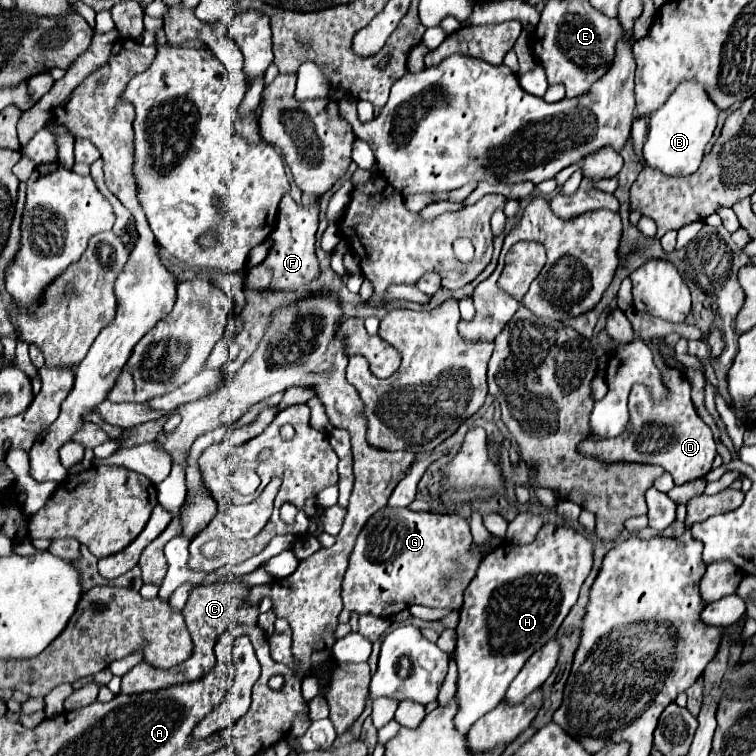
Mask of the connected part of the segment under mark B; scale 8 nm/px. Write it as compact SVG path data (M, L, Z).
M682 81L674 89L666 105L650 115L648 137L642 149L644 163L654 169L660 169L666 175L694 173L702 161L704 147L708 145L716 129L718 113L720 109L712 103L712 99L698 81Z

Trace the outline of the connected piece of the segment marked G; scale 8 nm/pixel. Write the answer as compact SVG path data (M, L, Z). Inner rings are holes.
M384 507L358 533L342 581L344 609L338 620L348 623L350 613L370 613L390 619L410 605L459 610L464 590L476 575L480 561L472 553L470 527L464 517ZM444 575L450 579L446 587L442 583Z

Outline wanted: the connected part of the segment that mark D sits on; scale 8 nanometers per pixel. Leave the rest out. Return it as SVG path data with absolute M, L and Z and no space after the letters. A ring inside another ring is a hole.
M676 367L662 369L662 381L668 385L668 397L664 401L654 401L648 393L648 387L634 385L628 399L630 423L624 431L624 437L604 439L598 443L582 445L584 455L604 457L604 461L624 461L624 463L652 463L660 465L674 479L674 485L684 485L688 481L704 477L712 469L712 461L716 457L716 447L712 439L710 427L696 413L690 399L690 383L684 373ZM668 371L672 371L672 379L668 379Z

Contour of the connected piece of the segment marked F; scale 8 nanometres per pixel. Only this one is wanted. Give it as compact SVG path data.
M286 195L284 201L280 201L276 227L272 231L272 239L276 241L276 245L272 247L268 257L258 267L248 269L246 281L248 281L250 289L260 289L260 291L288 289L288 287L298 287L298 285L310 283L312 279L318 277L320 267L318 267L316 253L314 253L314 243L316 243L314 235L318 229L318 213L320 213L318 201L308 207L296 205L290 195Z

